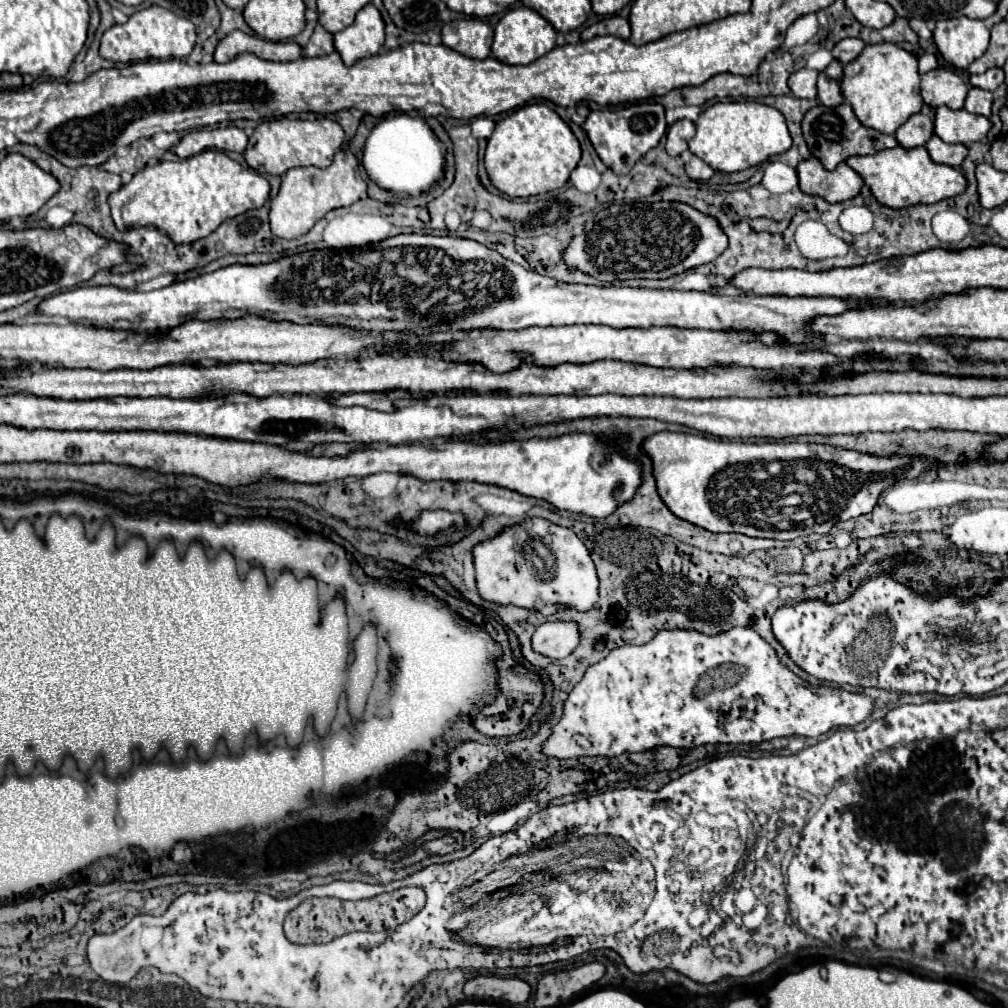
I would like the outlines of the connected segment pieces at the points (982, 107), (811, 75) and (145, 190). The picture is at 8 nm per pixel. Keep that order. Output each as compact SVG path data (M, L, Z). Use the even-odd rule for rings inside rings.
M969 88L967 100L965 100L965 110L981 116L991 116L991 104L993 104L995 94L981 90L981 88Z
M801 68L801 70L793 72L791 78L789 78L789 88L791 88L793 96L815 98L817 96L817 78L819 78L817 70Z
M205 150L185 160L159 162L139 170L133 180L109 196L117 230L155 226L175 244L191 244L209 236L221 222L261 208L269 198L267 178L243 168L221 150Z

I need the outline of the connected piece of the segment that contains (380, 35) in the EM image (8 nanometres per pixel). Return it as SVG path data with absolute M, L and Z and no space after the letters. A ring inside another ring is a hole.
M373 4L359 10L355 22L343 32L335 34L335 50L345 64L375 56L385 44L385 22Z

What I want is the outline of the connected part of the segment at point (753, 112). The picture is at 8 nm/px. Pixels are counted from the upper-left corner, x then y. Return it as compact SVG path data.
M759 102L713 104L699 114L697 134L689 140L689 150L719 172L739 172L763 164L769 156L791 148L791 134L779 110Z

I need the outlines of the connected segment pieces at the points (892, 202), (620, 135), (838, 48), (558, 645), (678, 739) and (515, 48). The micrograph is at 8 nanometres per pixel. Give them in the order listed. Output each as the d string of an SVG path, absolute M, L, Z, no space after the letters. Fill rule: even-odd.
M925 146L919 148L889 148L871 156L853 156L847 164L861 174L873 196L889 208L907 208L915 204L935 204L945 198L959 196L965 192L965 176L959 168L937 164L931 160Z
M639 100L623 106L621 110L593 110L587 116L583 130L587 132L595 152L607 168L611 168L615 174L629 174L635 162L643 158L651 148L655 148L663 138L667 130L665 108L661 104Z
M845 38L845 40L841 40L841 42L835 44L835 48L833 48L831 54L837 60L841 60L843 64L847 64L847 62L853 62L863 52L865 46L867 44L861 38Z
M551 620L541 624L533 634L533 650L553 660L561 660L577 648L579 636L581 632L577 628L577 622Z
M731 628L729 632L719 632L717 636L709 636L703 632L693 632L693 630L661 630L657 632L657 636L653 640L649 640L647 644L641 646L633 646L633 644L625 644L621 648L615 648L605 660L593 664L587 668L585 676L581 678L581 682L569 692L569 698L565 700L565 714L559 720L559 724L553 728L551 738L543 744L543 752L547 756L553 758L575 758L575 756L619 756L623 752L645 752L657 746L673 746L673 748L693 748L693 746L703 746L703 744L751 744L751 742L763 742L763 740L773 740L773 738L781 738L781 736L805 736L805 738L817 738L821 734L827 734L833 728L841 728L841 726L855 726L859 722L865 722L873 710L875 710L875 700L863 692L853 692L853 694L841 694L841 690L837 688L819 688L819 692L811 694L819 694L819 696L803 696L803 690L811 690L811 686L799 678L795 672L791 672L777 656L775 648L765 642L757 632L753 632L753 628ZM743 700L741 704L741 714L737 718L729 718L733 704Z
M521 6L509 10L495 26L495 40L491 46L491 54L505 64L529 64L539 56L547 54L549 50L553 50L555 40L557 40L555 28L543 16L537 16L537 12L533 12L531 8Z

